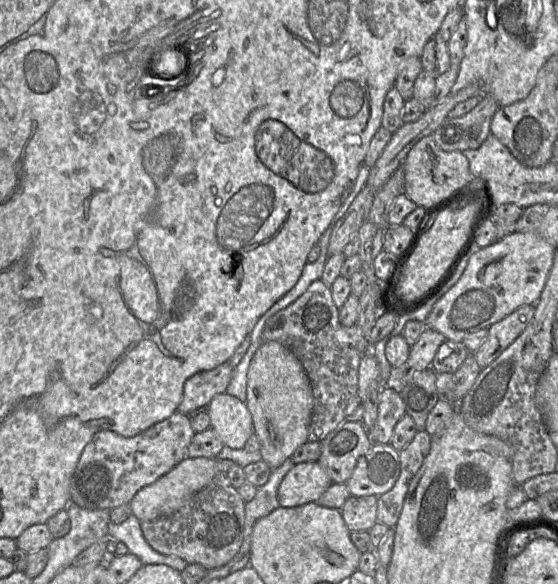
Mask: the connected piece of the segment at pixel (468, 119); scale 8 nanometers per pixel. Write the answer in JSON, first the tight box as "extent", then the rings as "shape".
{"extent":[432,94,498,152],"shape":[[[484,94],[478,105],[465,115],[445,118],[432,133],[436,144],[446,152],[479,148],[491,133],[490,124],[498,108],[495,99]]]}

